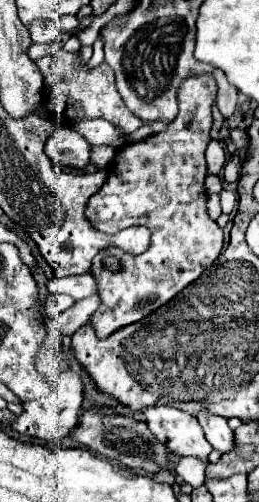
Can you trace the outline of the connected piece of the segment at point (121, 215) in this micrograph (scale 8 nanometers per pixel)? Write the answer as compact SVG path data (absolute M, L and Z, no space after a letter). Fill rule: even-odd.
M202 75L186 79L178 89L178 117L166 131L120 147L108 167L106 183L86 205L86 219L94 229L108 235L134 225L144 225L152 231L150 247L142 255L128 255L116 247L108 247L92 259L90 273L98 277L102 305L88 323L96 329L98 337L108 337L112 331L136 323L166 305L176 293L210 269L222 251L224 235L218 223L208 217L208 193L204 187L208 175L204 151L214 125L210 113L214 97L214 77ZM106 255L118 257L122 267L118 271L102 267Z

